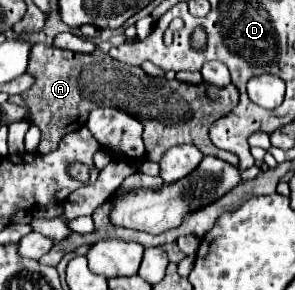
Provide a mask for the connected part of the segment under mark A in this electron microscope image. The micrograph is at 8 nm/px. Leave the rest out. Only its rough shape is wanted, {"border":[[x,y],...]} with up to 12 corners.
{"border":[[32,45],[22,93],[40,153],[114,107],[144,125],[146,159],[192,143],[236,107],[216,89],[156,79],[98,49]]}

